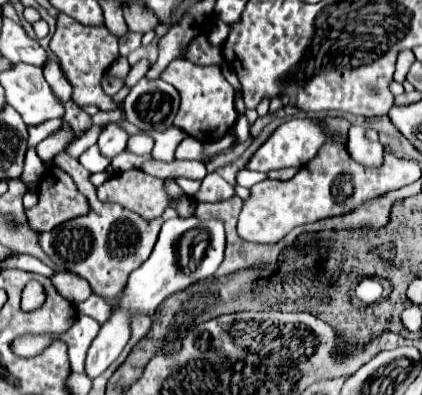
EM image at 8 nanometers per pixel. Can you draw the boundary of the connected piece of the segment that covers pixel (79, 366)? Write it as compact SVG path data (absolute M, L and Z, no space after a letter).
M78 316L72 327L62 336L68 346L72 372L84 372L86 352L99 330L100 325L96 320L89 316Z

